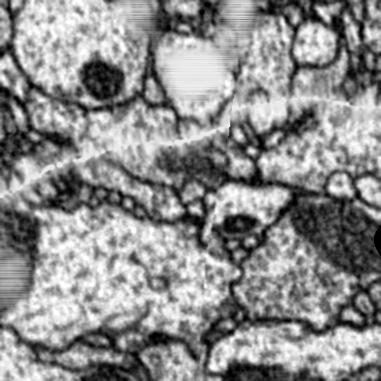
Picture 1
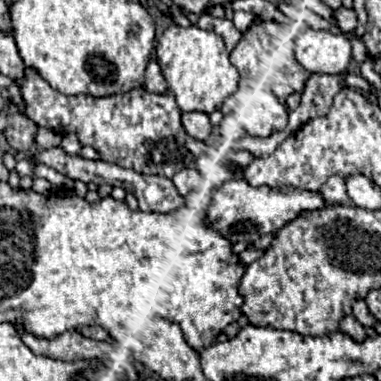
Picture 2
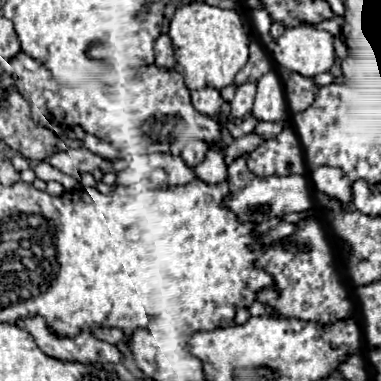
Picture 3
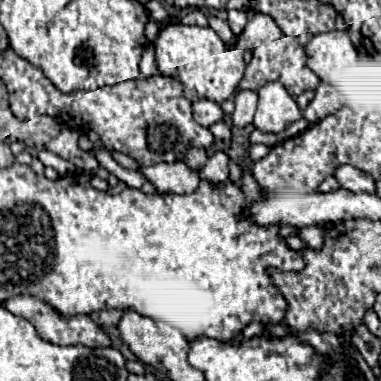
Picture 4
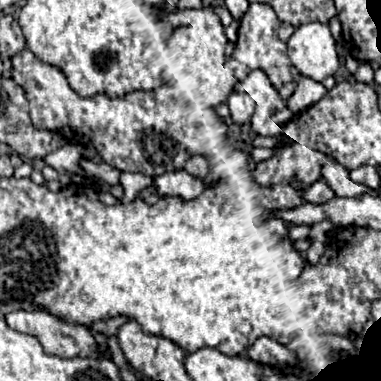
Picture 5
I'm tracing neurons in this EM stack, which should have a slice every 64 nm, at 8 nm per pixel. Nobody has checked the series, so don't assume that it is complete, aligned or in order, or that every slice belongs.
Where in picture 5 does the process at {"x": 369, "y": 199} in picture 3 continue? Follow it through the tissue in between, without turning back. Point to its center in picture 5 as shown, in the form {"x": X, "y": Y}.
{"x": 365, "y": 175}

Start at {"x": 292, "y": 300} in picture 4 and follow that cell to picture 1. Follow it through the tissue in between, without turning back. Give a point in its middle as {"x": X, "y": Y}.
{"x": 323, "y": 251}

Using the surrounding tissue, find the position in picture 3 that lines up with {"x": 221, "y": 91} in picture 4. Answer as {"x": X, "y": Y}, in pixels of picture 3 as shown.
{"x": 222, "y": 76}

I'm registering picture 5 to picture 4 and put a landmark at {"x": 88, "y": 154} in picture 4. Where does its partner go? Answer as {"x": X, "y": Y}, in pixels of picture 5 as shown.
{"x": 90, "y": 168}

